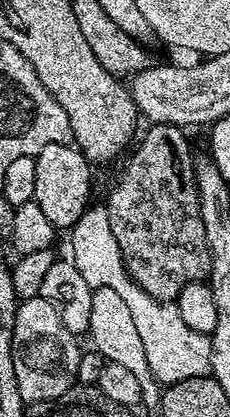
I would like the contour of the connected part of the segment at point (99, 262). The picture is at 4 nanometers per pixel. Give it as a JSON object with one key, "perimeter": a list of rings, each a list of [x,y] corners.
{"perimeter":[[[90,206],[75,222],[71,229],[69,244],[73,247],[71,259],[73,265],[83,274],[87,286],[92,288],[110,288],[127,302],[131,310],[131,319],[139,330],[139,338],[143,338],[143,350],[147,350],[147,366],[153,371],[157,383],[164,386],[183,382],[183,378],[210,375],[213,342],[209,336],[199,334],[179,318],[176,303],[162,302],[151,298],[132,278],[125,268],[123,254],[119,250],[119,242],[115,242],[115,233],[111,231],[108,207]]]}

